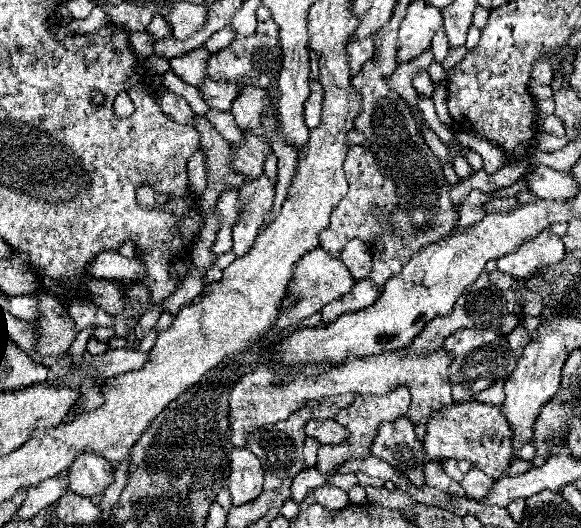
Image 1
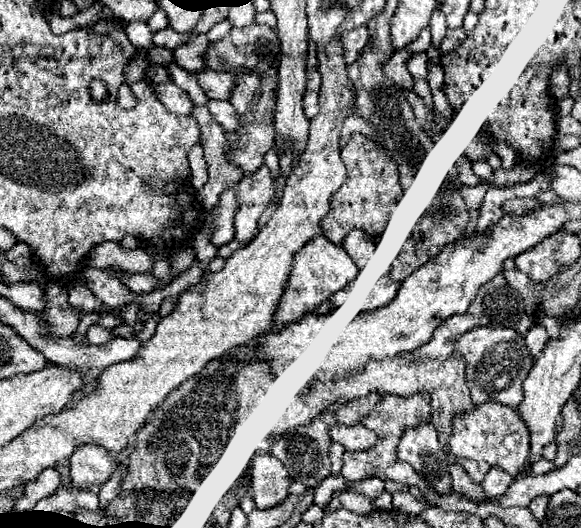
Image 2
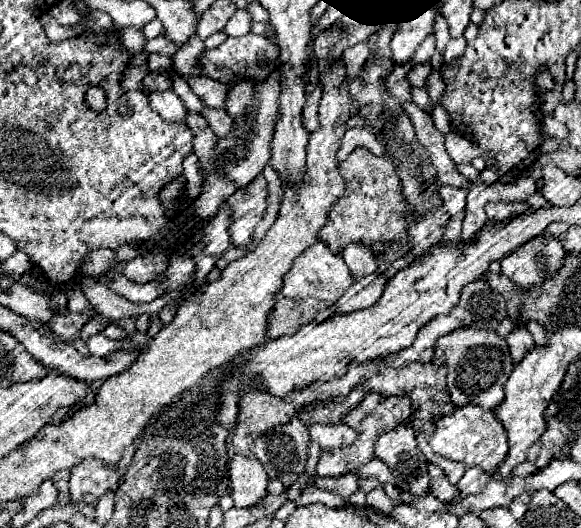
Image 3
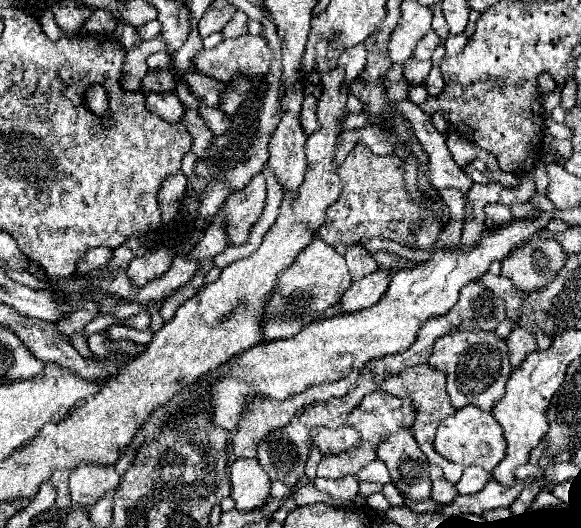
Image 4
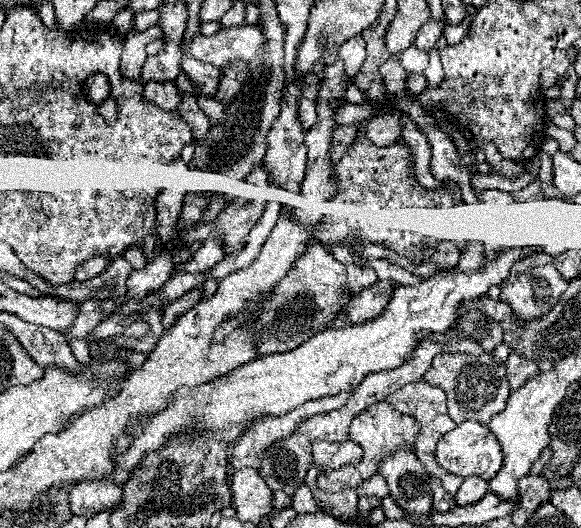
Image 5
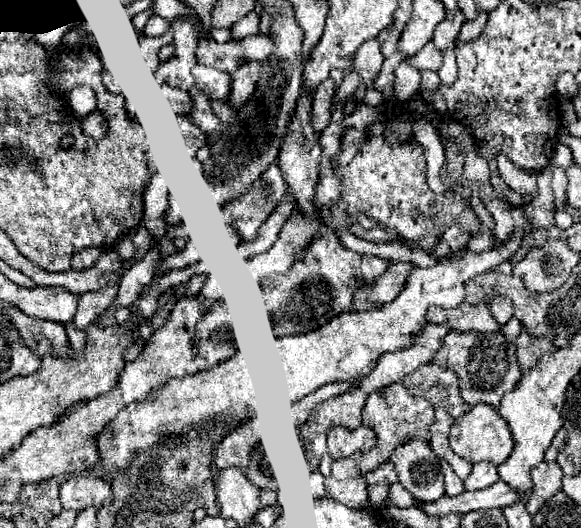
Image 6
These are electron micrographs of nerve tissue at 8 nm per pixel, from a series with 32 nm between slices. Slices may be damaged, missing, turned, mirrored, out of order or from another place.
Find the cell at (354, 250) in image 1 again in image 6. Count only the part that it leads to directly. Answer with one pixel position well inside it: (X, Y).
(372, 266)

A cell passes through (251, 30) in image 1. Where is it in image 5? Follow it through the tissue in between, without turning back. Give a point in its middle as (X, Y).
(237, 16)

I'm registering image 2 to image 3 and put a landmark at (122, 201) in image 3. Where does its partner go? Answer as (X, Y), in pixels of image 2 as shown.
(125, 193)

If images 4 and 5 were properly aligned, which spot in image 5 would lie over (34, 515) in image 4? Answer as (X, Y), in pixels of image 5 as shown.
(33, 527)

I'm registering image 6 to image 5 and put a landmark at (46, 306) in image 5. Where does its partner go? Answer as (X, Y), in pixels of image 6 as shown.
(44, 299)

